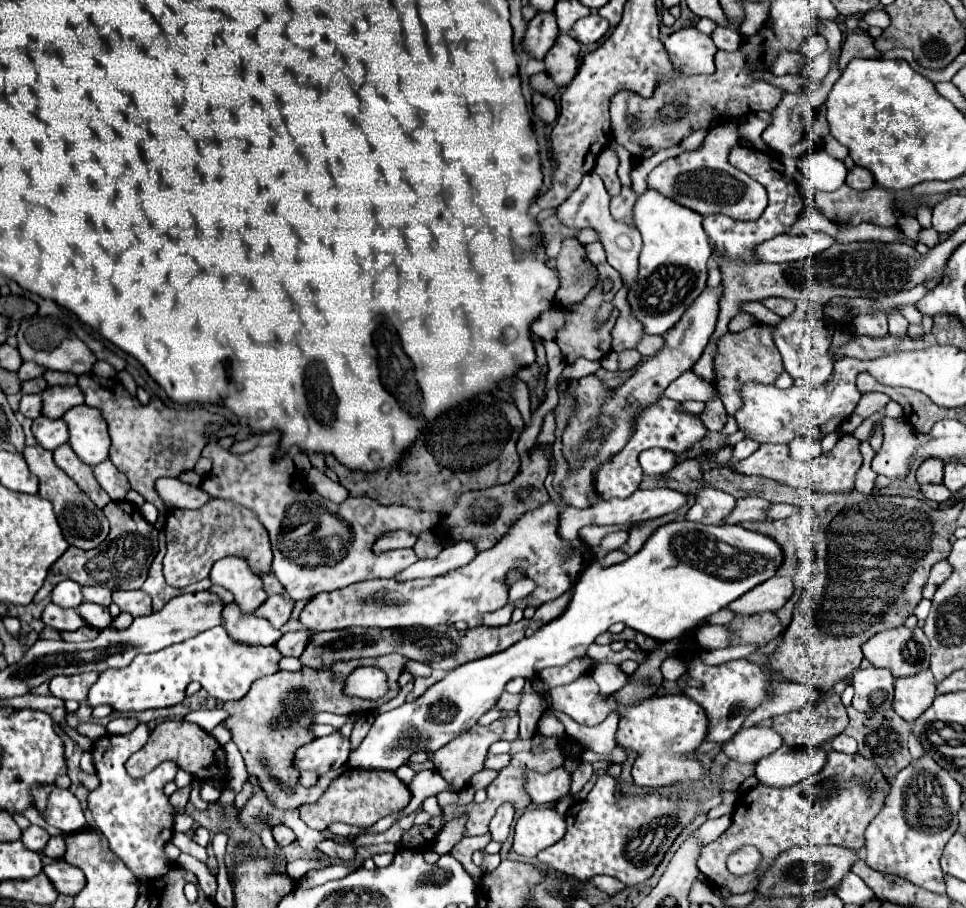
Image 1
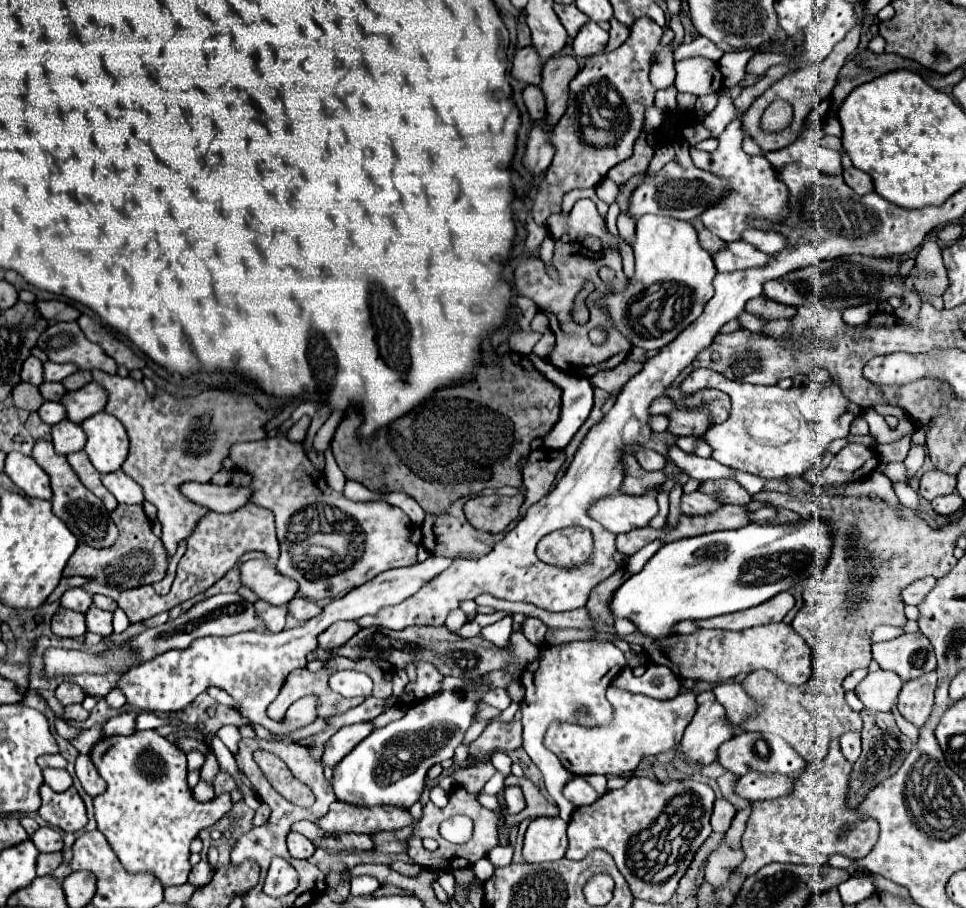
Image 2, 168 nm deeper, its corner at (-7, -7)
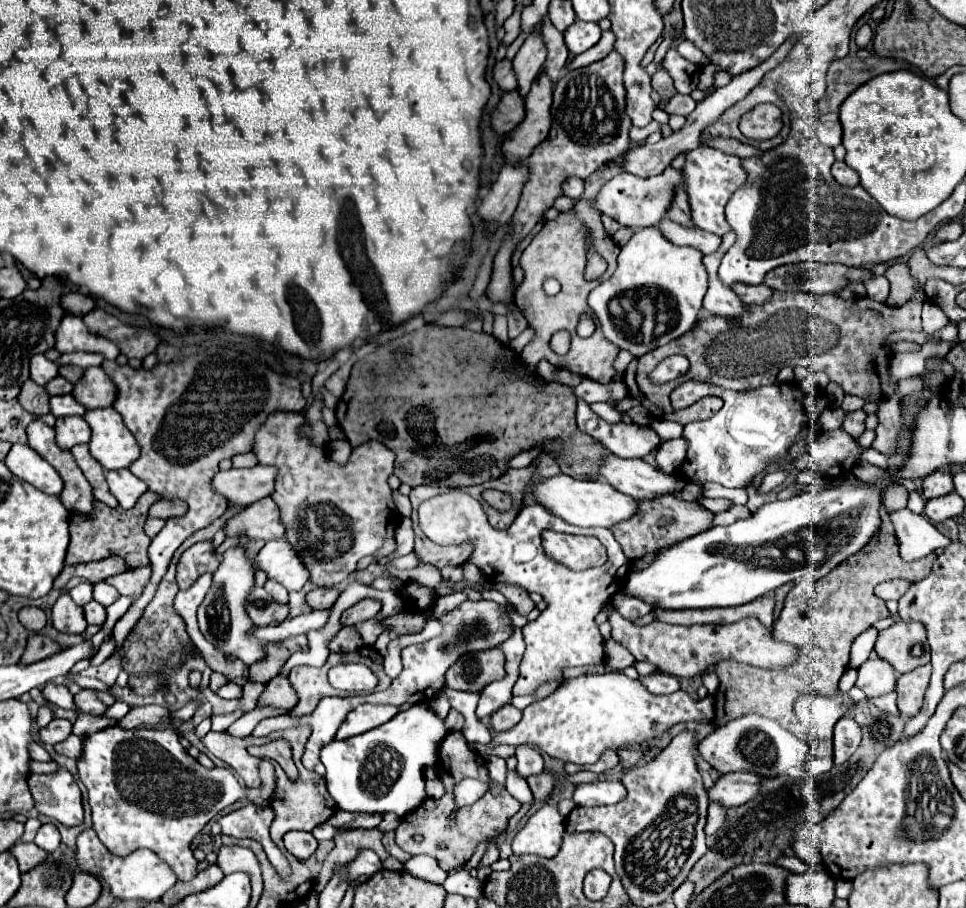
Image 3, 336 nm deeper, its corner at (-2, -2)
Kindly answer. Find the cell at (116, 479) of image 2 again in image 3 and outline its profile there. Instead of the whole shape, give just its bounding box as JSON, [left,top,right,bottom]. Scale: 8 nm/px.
[106,468,148,510]

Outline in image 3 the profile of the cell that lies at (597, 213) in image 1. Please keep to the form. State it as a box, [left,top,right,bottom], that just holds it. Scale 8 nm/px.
[562,176,584,198]

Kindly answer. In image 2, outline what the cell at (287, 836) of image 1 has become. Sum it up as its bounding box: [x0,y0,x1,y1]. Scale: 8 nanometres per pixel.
[287,833,315,859]

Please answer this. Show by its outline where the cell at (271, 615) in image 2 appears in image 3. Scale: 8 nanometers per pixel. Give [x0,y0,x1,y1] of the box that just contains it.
[264,580,288,602]

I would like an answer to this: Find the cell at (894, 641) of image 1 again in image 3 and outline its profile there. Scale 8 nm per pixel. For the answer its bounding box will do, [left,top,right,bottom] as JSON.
[874,622,930,674]

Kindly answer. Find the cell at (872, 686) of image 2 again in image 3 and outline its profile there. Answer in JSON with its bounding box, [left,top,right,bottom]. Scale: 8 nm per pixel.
[856,658,896,696]

